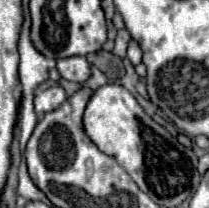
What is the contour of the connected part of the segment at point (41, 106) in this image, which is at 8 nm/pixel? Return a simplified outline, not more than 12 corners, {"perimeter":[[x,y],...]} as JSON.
{"perimeter":[[61,85],[35,95],[35,111],[43,115],[67,99]]}

